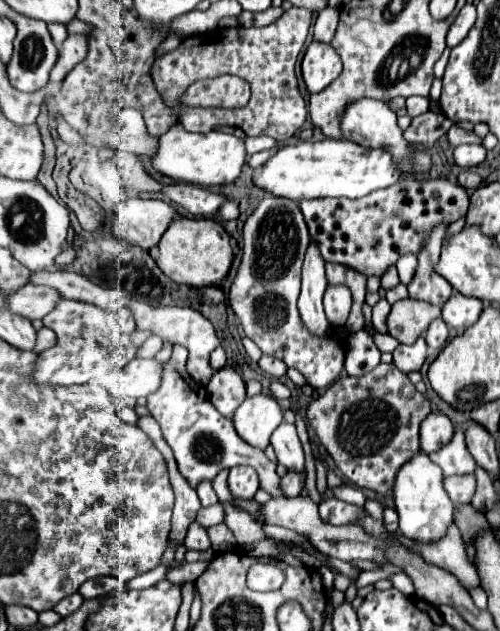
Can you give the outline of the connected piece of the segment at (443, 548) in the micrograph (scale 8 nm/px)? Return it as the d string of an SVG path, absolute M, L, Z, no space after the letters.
M449 526L449 534L445 534L445 540L437 542L437 546L417 546L417 542L405 542L405 538L401 538L401 536L399 536L399 540L413 552L421 554L427 562L457 576L457 580L463 584L463 588L473 590L473 588L481 586L481 578L479 578L475 566L471 566L467 560L465 544L461 540L457 526Z

